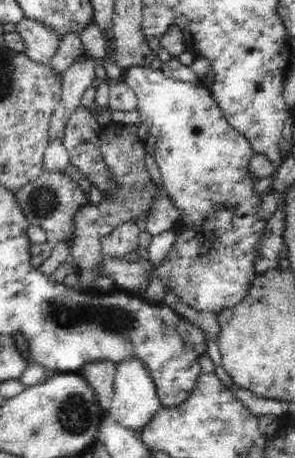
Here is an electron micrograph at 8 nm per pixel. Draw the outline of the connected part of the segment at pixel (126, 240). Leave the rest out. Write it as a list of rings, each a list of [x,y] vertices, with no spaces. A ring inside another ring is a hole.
[[[125,221],[101,239],[101,250],[106,256],[123,257],[139,247],[139,227],[135,221]]]

